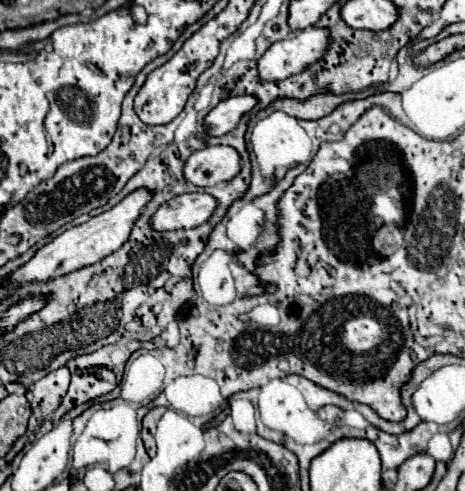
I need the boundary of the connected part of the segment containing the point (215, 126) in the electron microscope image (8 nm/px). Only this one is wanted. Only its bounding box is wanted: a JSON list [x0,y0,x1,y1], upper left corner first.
[205,94,257,136]

